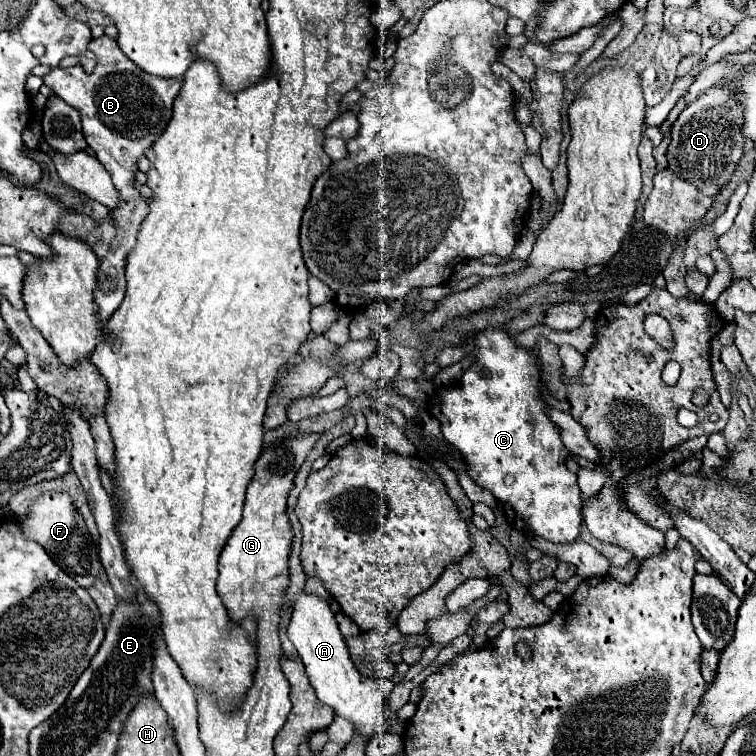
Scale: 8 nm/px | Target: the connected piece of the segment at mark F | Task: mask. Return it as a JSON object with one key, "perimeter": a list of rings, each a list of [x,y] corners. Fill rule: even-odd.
{"perimeter":[[[47,492],[39,496],[31,506],[31,512],[27,514],[27,520],[23,524],[23,536],[27,540],[39,542],[47,550],[47,554],[85,590],[91,588],[95,578],[103,572],[103,566],[99,564],[97,546],[67,494]]]}

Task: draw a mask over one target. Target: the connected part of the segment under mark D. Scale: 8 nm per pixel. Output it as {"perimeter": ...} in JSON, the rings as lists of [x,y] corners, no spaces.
{"perimeter":[[[723,88],[705,90],[689,108],[685,108],[671,128],[671,144],[667,148],[669,168],[683,180],[697,186],[703,194],[715,196],[733,176],[743,156],[741,106],[731,92]]]}

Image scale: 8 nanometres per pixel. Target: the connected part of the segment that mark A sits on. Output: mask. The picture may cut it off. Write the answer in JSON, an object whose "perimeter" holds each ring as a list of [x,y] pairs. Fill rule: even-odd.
{"perimeter":[[[301,590],[301,594],[297,594],[293,600],[293,612],[287,624],[287,636],[293,642],[307,670],[311,686],[315,688],[315,694],[323,704],[331,706],[337,716],[351,720],[355,730],[363,734],[367,740],[371,740],[377,734],[387,732],[389,718],[393,716],[393,712],[389,710],[389,706],[383,710],[379,708],[383,702],[383,696],[379,690],[383,692],[385,703],[387,703],[394,684],[389,680],[365,678],[355,670],[349,658],[345,636],[339,632],[335,614],[329,610],[325,600]]]}

